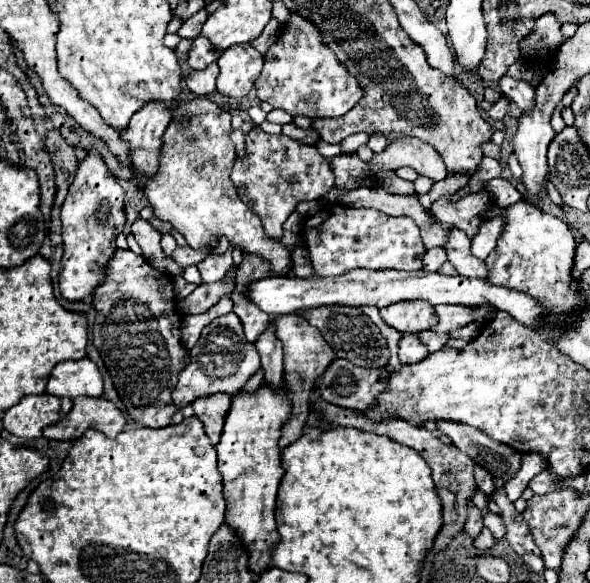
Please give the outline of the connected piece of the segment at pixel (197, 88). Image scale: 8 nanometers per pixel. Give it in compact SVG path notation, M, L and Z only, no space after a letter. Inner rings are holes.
M214 63L214 65L210 65L210 69L192 71L184 79L184 83L194 95L208 95L208 93L216 91L216 77L218 77L218 65Z

